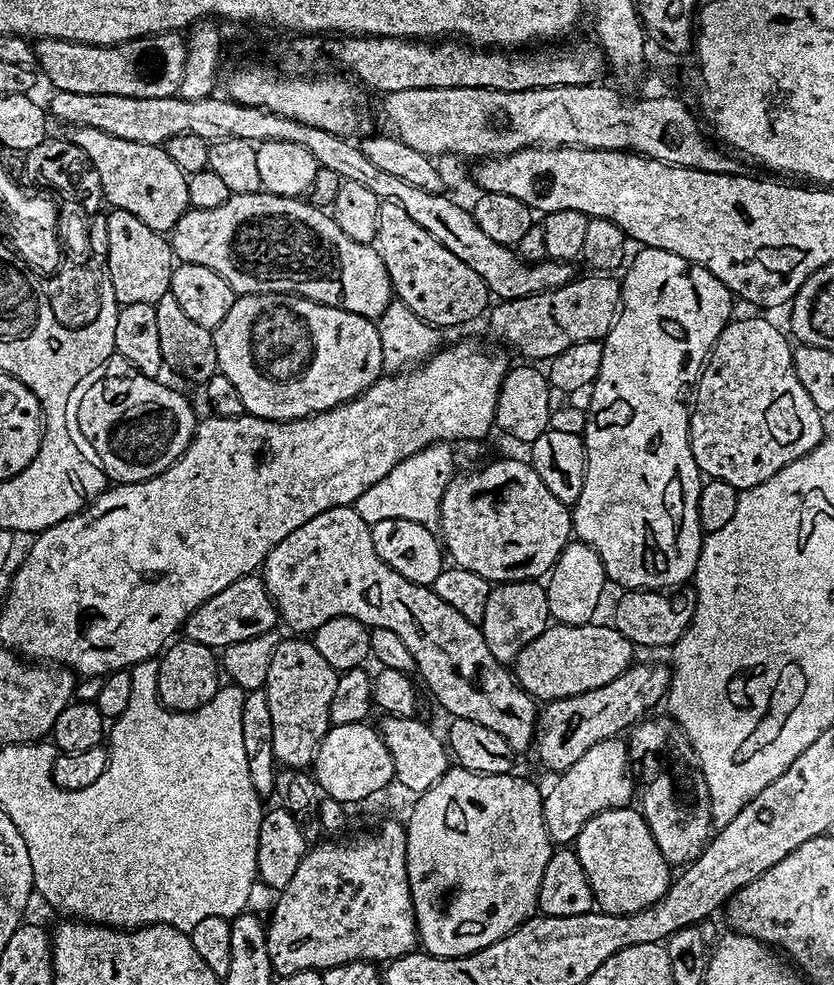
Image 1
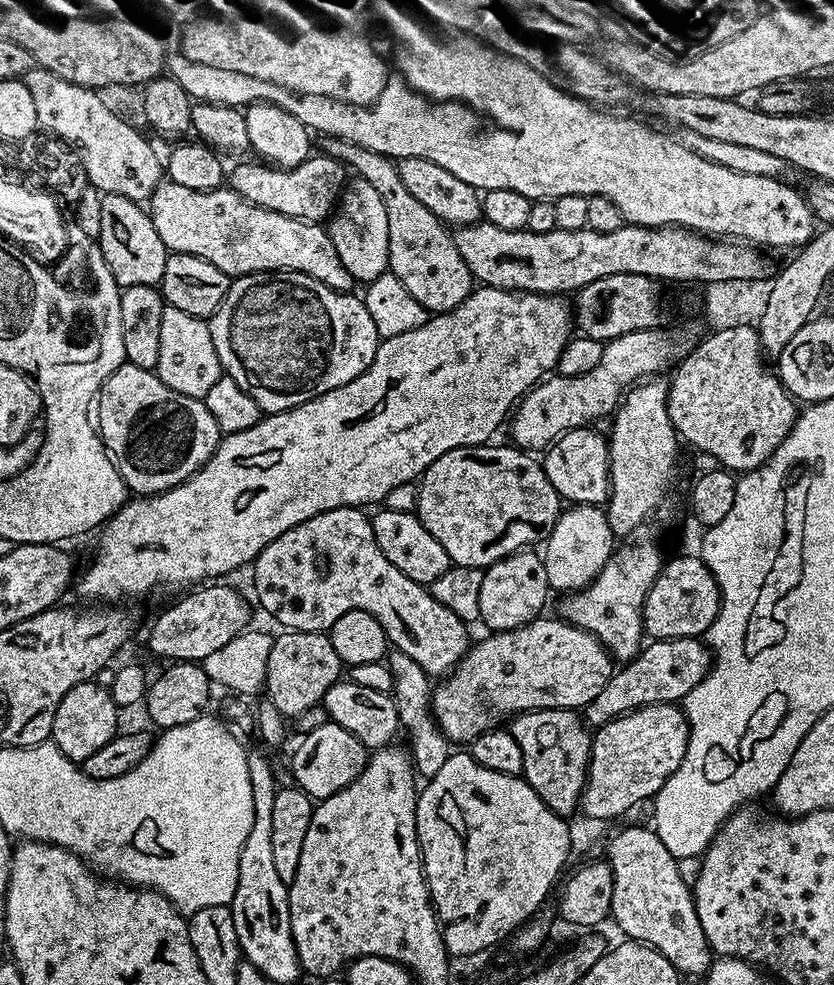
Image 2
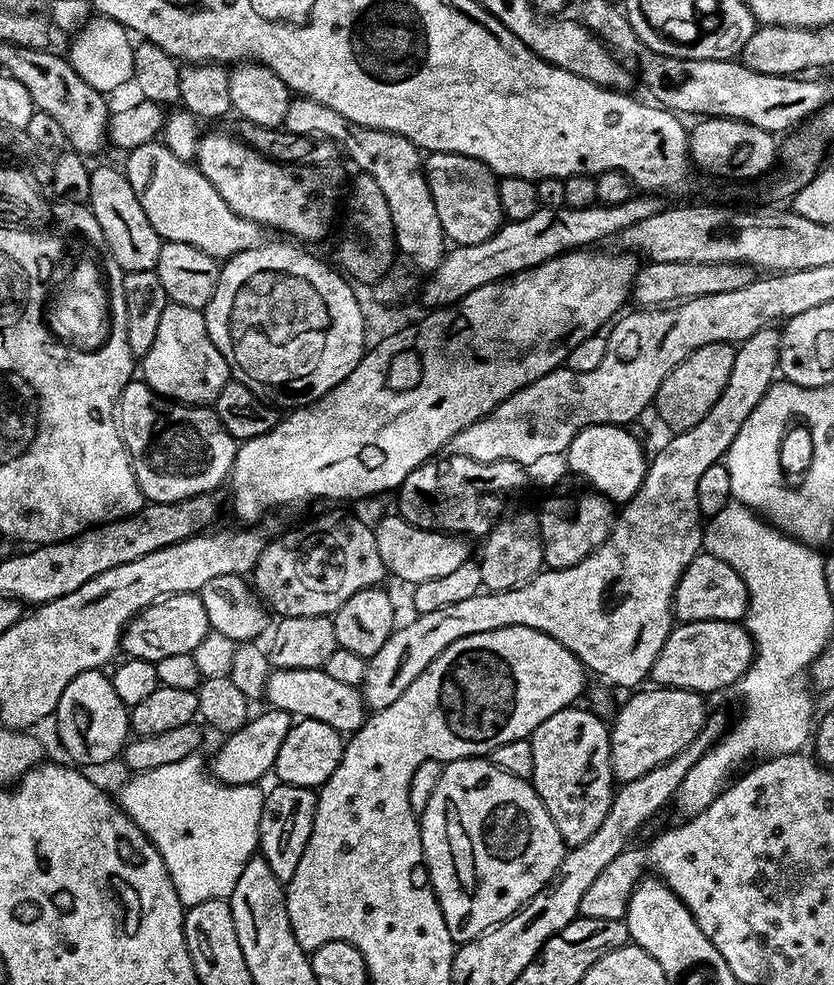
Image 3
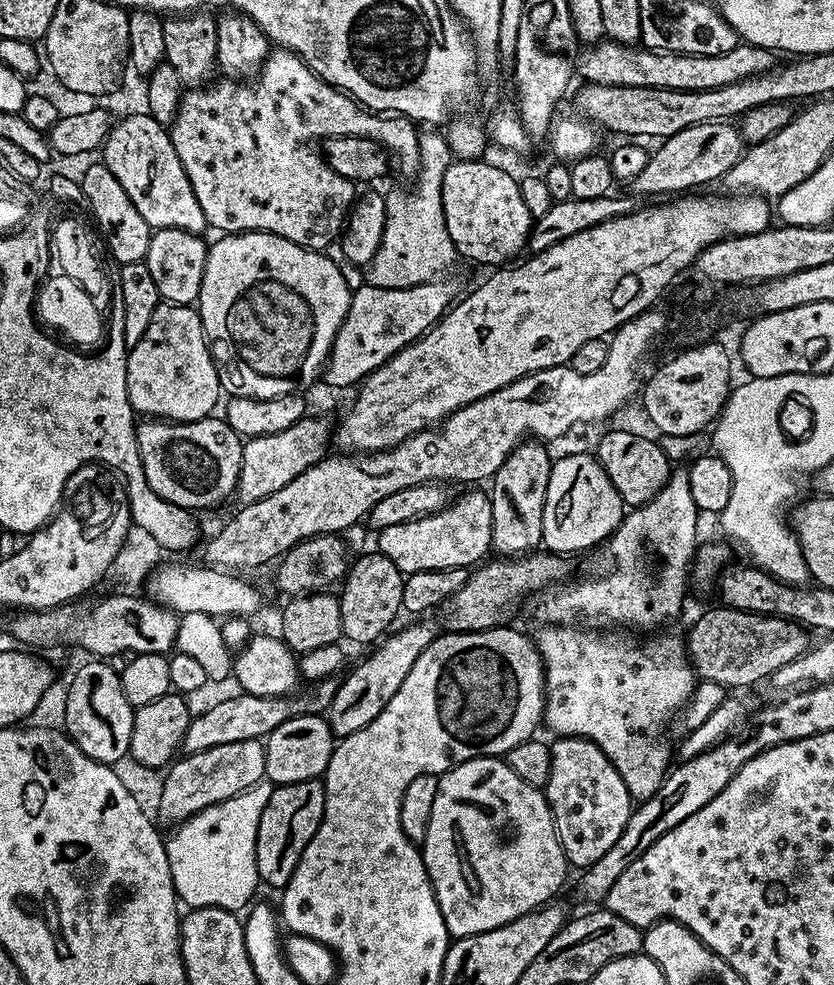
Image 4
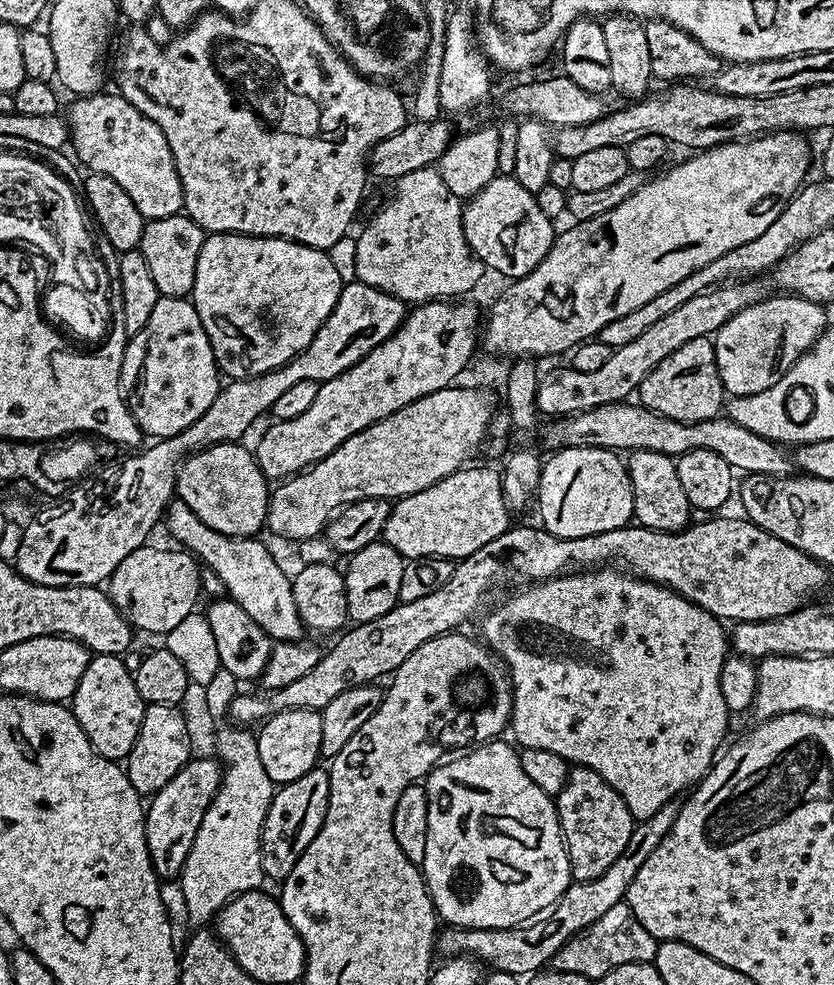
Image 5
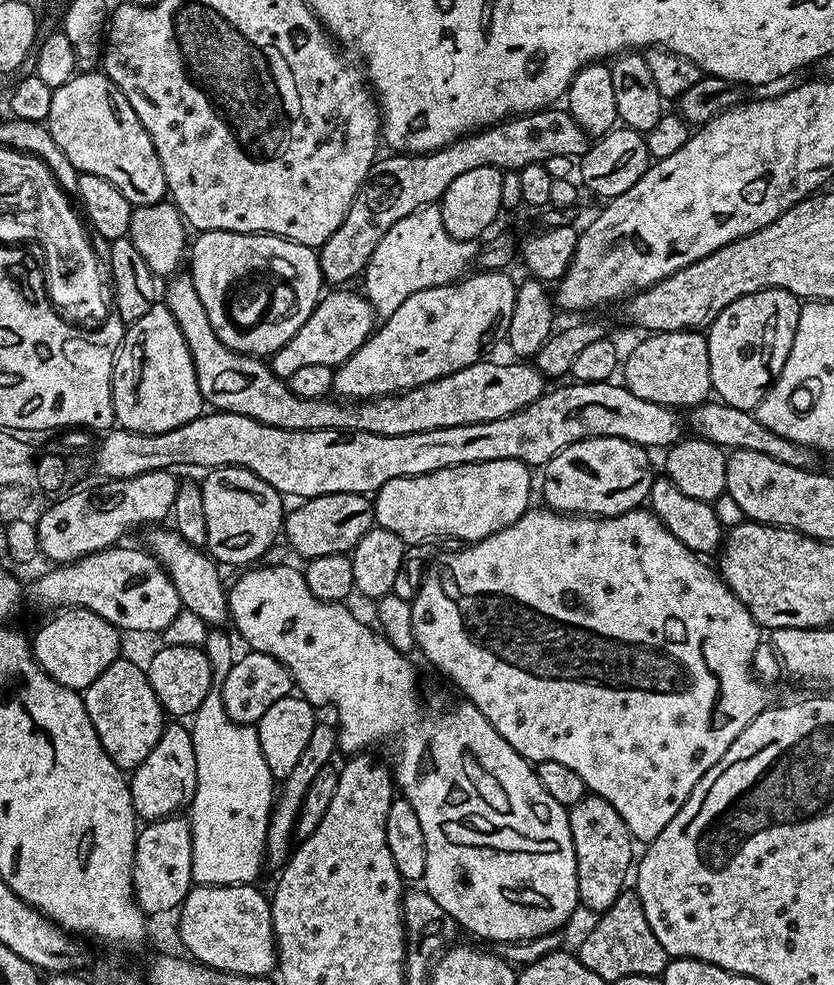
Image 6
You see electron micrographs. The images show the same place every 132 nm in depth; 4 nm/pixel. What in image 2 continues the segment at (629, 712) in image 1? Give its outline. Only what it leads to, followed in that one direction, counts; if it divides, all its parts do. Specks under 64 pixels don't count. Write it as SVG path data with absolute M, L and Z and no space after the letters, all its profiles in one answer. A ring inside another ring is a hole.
M691 636L690 638L674 638L673 640L652 640L641 647L640 653L638 653L634 659L627 661L623 666L617 667L615 671L613 671L612 677L606 682L606 686L602 686L602 690L598 693L598 698L594 698L583 708L582 715L589 725L599 726L611 720L616 720L620 716L634 711L635 708L645 708L651 704L674 704L683 701L684 696L690 694L690 690L694 690L694 686L698 686L698 682L702 682L702 678L706 678L706 674L712 668L712 662L712 654L707 643L705 643L703 639L695 636Z

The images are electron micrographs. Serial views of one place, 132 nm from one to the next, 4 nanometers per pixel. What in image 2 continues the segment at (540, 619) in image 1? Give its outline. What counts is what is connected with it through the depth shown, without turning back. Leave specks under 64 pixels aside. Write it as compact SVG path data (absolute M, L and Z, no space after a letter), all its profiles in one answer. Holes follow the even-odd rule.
M521 550L484 569L482 594L478 594L480 620L492 632L509 632L537 619L550 597L544 557L536 550Z

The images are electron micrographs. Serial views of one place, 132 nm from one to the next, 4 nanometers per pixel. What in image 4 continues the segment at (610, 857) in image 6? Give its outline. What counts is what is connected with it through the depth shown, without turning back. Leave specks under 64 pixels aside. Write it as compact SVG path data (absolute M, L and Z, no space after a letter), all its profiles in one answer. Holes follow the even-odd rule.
M561 736L551 741L550 747L550 778L543 786L543 794L548 802L548 808L552 811L552 821L556 827L556 837L560 839L560 845L564 851L564 857L568 859L569 865L573 869L583 870L594 866L594 862L598 862L598 858L603 858L608 851L614 846L614 842L618 842L618 837L621 836L622 830L626 830L626 822L630 822L632 817L632 809L634 801L632 796L626 790L626 782L622 782L622 774L618 774L618 770L614 770L614 762L610 762L610 758L606 758L606 754L602 754L602 750L594 742L590 742L586 738L578 738L577 736Z

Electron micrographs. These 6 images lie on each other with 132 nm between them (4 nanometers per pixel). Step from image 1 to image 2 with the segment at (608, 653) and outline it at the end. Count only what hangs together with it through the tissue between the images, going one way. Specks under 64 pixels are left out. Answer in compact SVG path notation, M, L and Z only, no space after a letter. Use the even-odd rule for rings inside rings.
M563 618L544 619L534 619L509 632L492 632L477 644L475 641L468 653L456 663L456 667L433 687L432 717L449 741L477 740L483 732L493 731L499 725L496 724L499 720L507 721L522 712L537 712L543 708L583 710L591 700L598 698L602 686L606 686L614 671L614 661L609 656L608 649L586 630L575 628ZM464 704L468 704L468 712L464 709ZM467 716L468 725L460 728L460 723Z

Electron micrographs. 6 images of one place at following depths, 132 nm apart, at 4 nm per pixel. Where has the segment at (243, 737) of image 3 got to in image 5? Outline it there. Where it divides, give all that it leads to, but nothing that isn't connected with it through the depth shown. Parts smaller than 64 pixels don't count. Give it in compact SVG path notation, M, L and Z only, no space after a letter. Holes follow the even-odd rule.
M214 758L189 759L182 770L162 786L147 801L144 813L144 829L146 830L146 846L150 854L150 862L161 881L179 877L185 866L186 858L192 849L194 838L197 837L198 826L216 796L223 780L223 769Z

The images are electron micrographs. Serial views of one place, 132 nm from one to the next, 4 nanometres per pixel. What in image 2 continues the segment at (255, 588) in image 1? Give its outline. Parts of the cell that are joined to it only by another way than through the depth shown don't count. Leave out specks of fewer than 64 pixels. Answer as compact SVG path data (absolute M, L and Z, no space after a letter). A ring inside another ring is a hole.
M212 582L207 586L197 587L195 590L188 590L183 593L181 600L176 600L156 621L152 624L152 629L148 632L148 648L156 656L161 656L164 662L202 662L214 654L230 638L234 638L239 632L245 631L249 627L248 619L252 612L248 609L248 604L232 588L223 588L223 583Z

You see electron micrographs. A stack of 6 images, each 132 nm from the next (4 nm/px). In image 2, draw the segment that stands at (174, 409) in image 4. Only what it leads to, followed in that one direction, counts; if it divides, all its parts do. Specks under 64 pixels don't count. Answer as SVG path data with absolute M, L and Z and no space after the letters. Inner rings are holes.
M167 306L162 310L162 342L158 345L158 362L154 371L162 382L166 382L166 386L170 386L170 390L178 390L178 394L186 394L195 400L203 400L206 394L210 394L214 382L218 382L222 374L218 350L214 350L214 338L208 326L207 319L194 314L186 314L186 310Z

